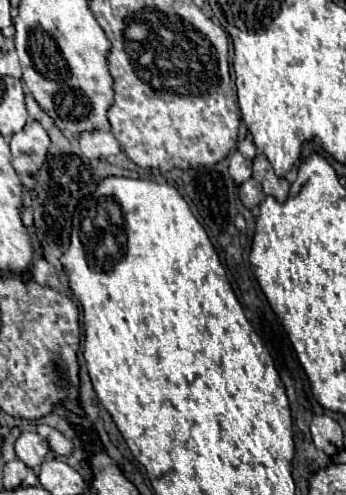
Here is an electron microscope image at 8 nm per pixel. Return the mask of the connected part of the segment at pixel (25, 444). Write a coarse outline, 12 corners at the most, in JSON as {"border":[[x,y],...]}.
{"border":[[22,432],[16,454],[30,468],[50,452],[38,432]]}

